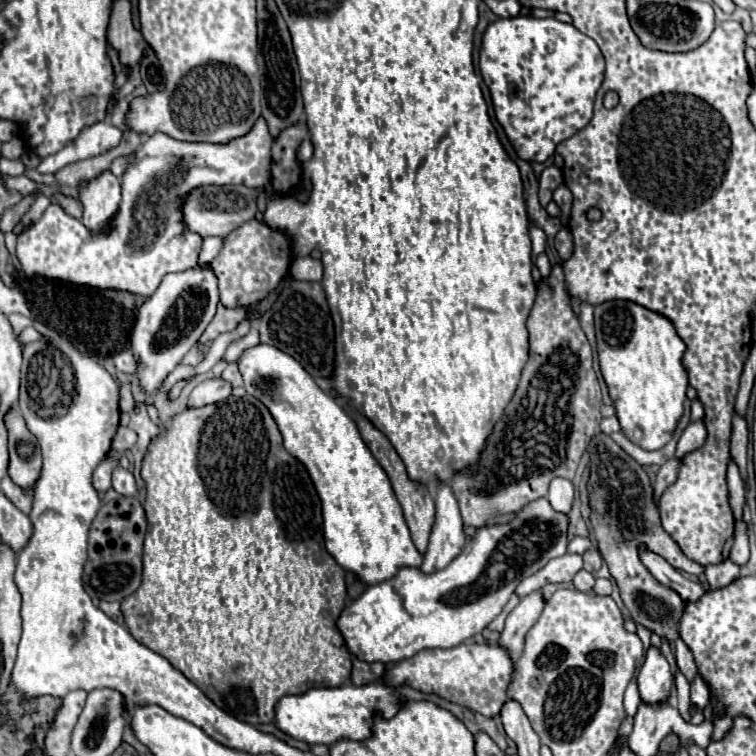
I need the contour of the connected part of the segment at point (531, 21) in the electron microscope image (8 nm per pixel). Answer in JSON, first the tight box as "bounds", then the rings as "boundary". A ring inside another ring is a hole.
{"bounds":[479,15,605,163],"boundary":[[[517,15],[491,23],[483,35],[479,67],[491,91],[497,121],[503,125],[511,145],[517,149],[521,159],[539,163],[555,153],[557,143],[569,139],[573,131],[579,131],[585,123],[589,123],[593,115],[593,101],[605,75],[605,59],[597,43],[573,25],[561,23],[555,17],[537,19]]]}

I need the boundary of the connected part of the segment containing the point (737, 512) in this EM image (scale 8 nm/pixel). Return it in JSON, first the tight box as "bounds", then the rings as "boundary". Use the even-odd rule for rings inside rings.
{"bounds":[727,459,745,519],"boundary":[[[729,459],[729,469],[727,469],[727,485],[729,485],[729,501],[735,519],[741,519],[743,513],[743,503],[745,503],[745,483],[739,475],[739,467],[733,459]]]}

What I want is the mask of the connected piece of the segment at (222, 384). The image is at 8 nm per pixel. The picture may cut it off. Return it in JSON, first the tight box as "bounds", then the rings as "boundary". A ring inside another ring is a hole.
{"bounds":[187,377,233,407],"boundary":[[[221,377],[207,379],[191,391],[187,405],[189,407],[203,407],[209,403],[219,403],[219,401],[225,401],[231,395],[231,391],[233,391],[233,385],[229,381],[225,381]]]}

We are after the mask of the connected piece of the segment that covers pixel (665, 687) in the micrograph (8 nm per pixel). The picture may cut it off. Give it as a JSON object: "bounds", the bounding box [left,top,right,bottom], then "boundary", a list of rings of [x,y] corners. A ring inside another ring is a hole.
{"bounds":[637,647,673,705],"boundary":[[[651,647],[647,651],[645,663],[637,675],[637,681],[639,681],[639,695],[643,703],[647,705],[667,703],[673,687],[673,675],[667,659],[657,647]]]}

